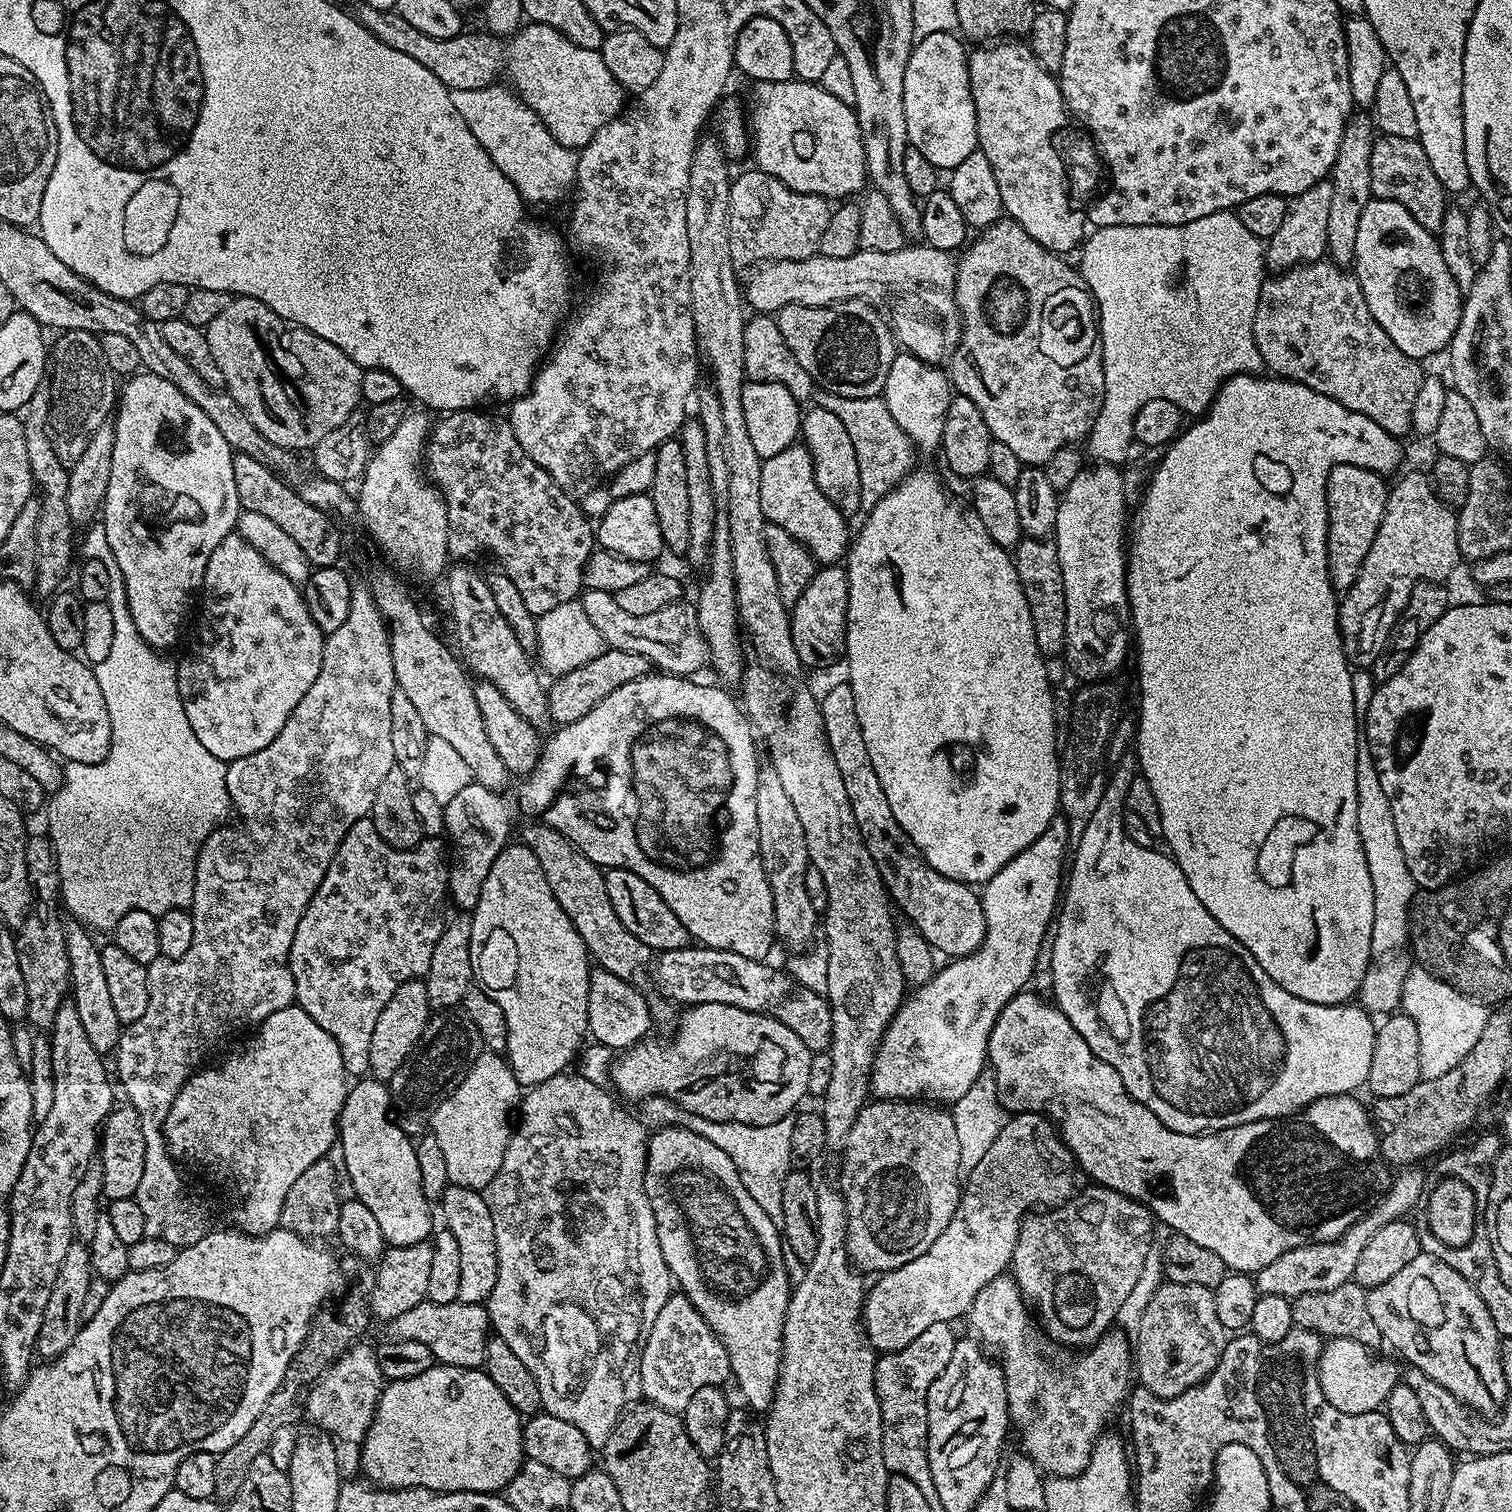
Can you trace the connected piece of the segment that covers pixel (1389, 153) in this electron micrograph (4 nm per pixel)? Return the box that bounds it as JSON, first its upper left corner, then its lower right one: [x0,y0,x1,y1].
[1370,135,1450,234]

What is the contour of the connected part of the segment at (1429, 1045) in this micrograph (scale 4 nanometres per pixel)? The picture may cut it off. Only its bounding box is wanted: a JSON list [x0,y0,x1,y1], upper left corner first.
[1402,967,1490,1080]

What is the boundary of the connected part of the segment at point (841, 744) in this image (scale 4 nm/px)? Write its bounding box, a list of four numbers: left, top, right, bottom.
[819,682,986,957]

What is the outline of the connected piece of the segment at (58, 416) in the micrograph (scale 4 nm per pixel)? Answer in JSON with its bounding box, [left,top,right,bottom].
[48,330,118,466]

